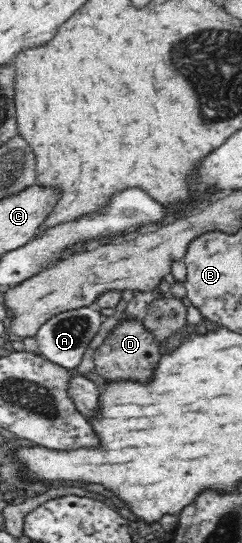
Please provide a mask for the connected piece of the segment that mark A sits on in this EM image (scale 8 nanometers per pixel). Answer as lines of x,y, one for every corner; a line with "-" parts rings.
77,307
75,310
61,311
49,318
35,335
39,348
38,354
65,368
75,368
81,362
85,349
99,330
103,316
94,307

